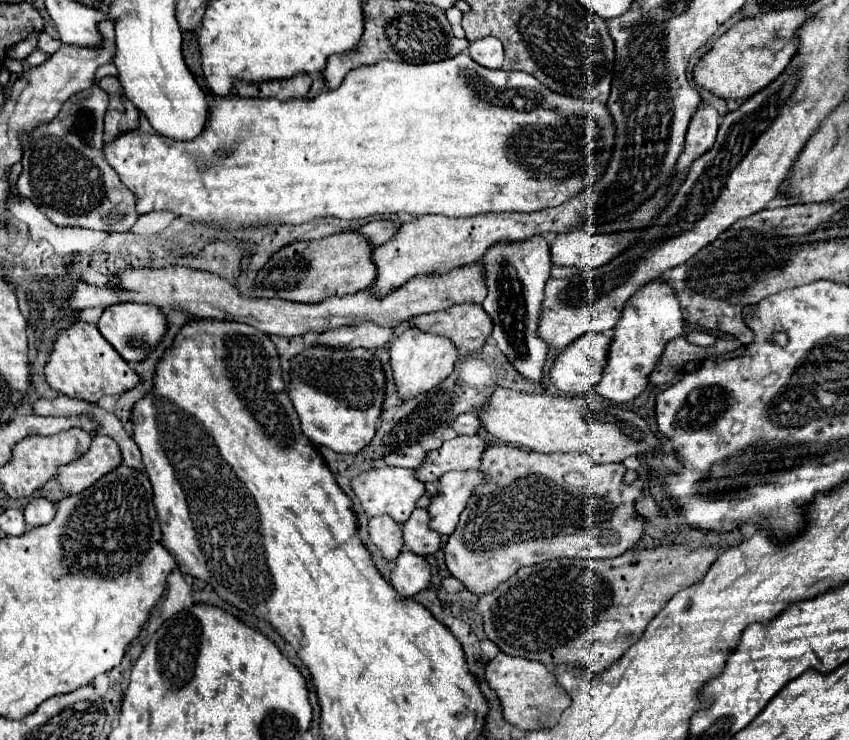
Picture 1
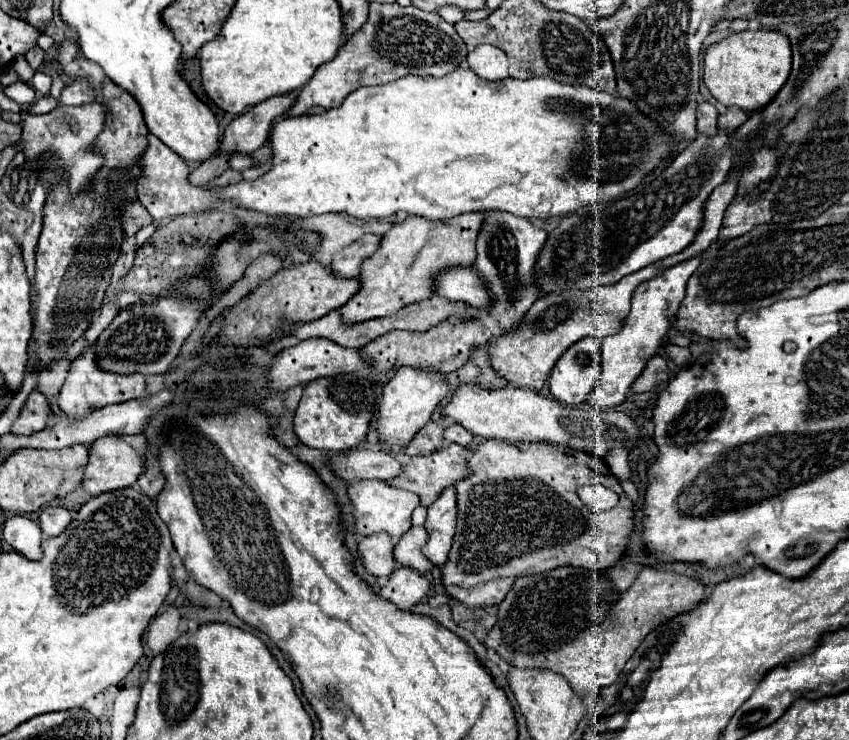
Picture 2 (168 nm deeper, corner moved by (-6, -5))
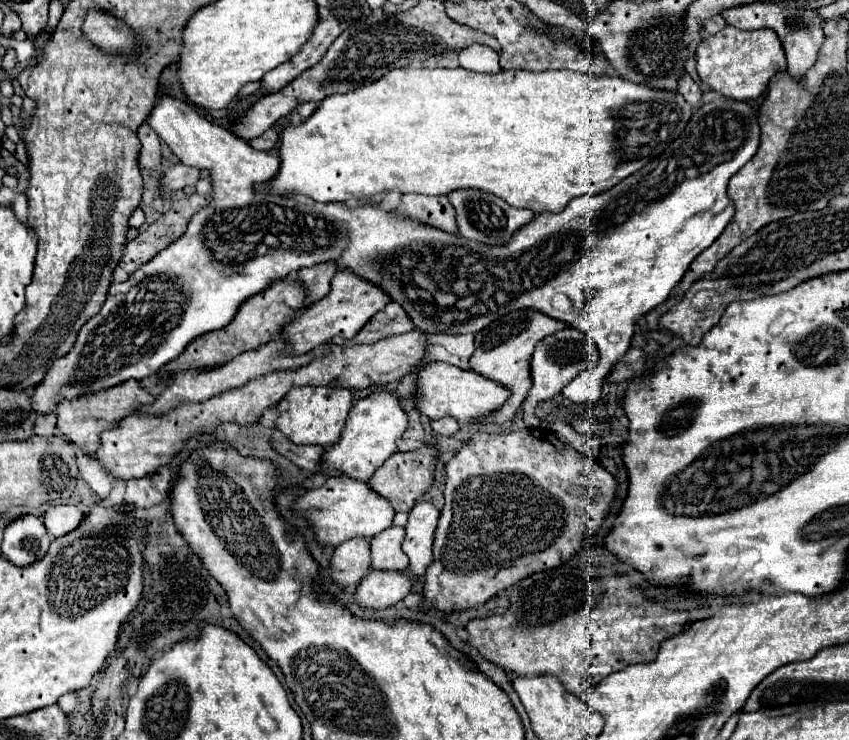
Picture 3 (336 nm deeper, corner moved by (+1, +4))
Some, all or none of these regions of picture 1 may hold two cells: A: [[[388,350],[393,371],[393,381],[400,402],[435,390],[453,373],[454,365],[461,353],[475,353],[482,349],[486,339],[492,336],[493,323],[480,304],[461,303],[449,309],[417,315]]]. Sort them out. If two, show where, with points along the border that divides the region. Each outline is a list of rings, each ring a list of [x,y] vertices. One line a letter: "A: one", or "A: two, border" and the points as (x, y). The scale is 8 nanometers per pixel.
A: two, border (409, 328), (413, 327), (425, 332), (445, 336), (456, 346), (460, 353)

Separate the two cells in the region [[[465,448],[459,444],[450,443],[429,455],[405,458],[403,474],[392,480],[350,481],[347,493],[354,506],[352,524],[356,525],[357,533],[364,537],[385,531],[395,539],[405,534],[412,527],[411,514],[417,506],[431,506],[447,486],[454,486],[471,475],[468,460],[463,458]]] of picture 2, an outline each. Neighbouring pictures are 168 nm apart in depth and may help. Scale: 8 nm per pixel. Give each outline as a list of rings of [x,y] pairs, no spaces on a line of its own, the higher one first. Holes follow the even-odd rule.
[[[446,444],[441,450],[436,450],[429,455],[405,458],[403,474],[388,480],[393,486],[414,492],[420,498],[420,506],[429,507],[447,486],[454,486],[460,480],[471,475],[468,460],[463,458],[464,446],[459,444]]]
[[[356,479],[348,483],[347,493],[354,506],[352,524],[362,537],[384,531],[395,539],[401,537],[412,527],[411,514],[420,506],[420,498],[414,492],[393,486],[386,480]]]

